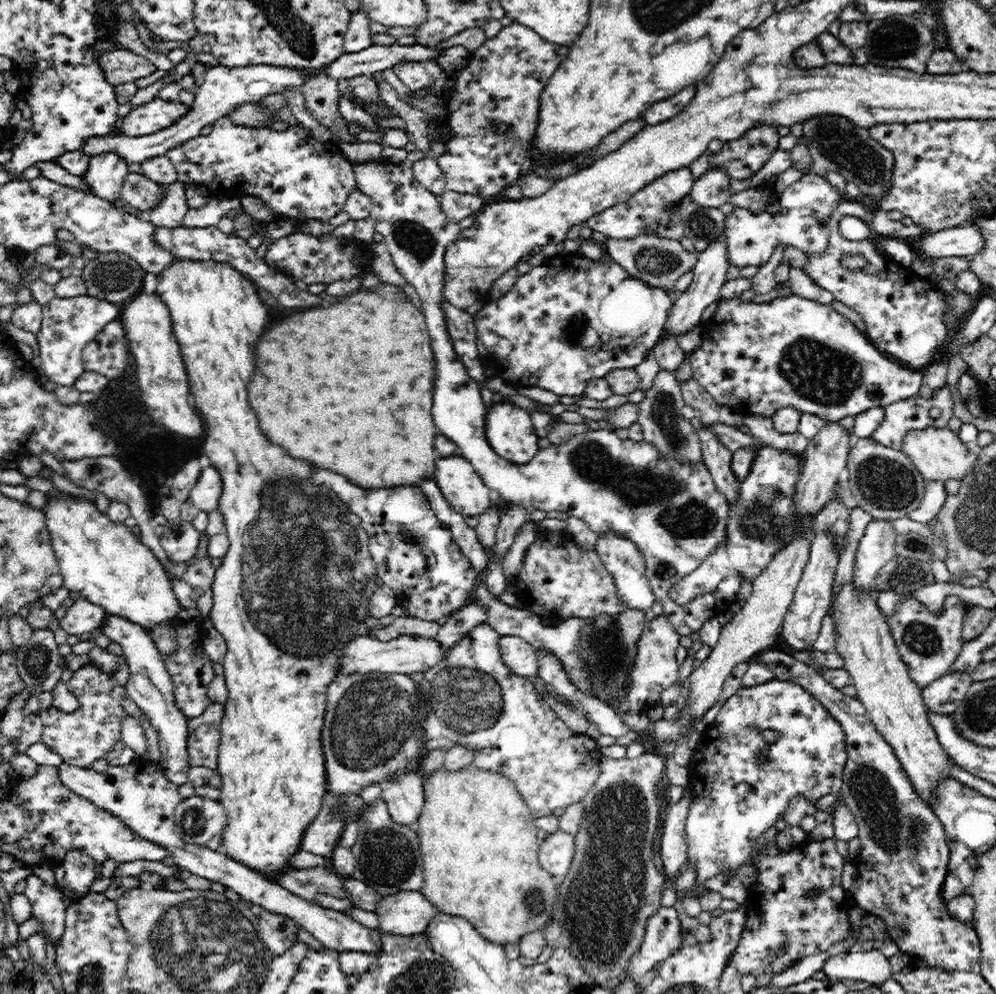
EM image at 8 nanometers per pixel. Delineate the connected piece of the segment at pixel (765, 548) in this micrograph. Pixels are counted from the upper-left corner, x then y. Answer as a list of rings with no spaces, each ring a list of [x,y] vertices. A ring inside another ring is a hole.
[[[714,423],[714,433],[718,440],[727,446],[732,452],[746,446],[755,446],[755,459],[753,465],[746,475],[740,480],[742,498],[738,506],[730,506],[728,513],[728,538],[724,545],[715,550],[707,560],[691,574],[684,576],[677,584],[674,584],[668,596],[675,604],[694,603],[700,595],[713,592],[717,585],[722,583],[729,576],[743,576],[744,581],[754,583],[757,576],[768,567],[769,561],[794,538],[796,531],[812,533],[815,537],[822,532],[827,532],[834,537],[834,543],[838,551],[842,552],[847,543],[848,530],[850,530],[848,508],[833,496],[822,512],[802,524],[795,524],[793,520],[793,494],[796,490],[797,479],[800,478],[803,459],[788,451],[780,451],[772,445],[768,446],[756,440],[751,434],[745,434],[730,425]]]

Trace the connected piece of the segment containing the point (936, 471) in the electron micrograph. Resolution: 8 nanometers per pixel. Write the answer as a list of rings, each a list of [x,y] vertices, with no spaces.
[[[932,427],[924,430],[910,430],[904,435],[902,446],[904,451],[918,469],[928,480],[962,480],[976,462],[978,455],[974,455],[947,427]]]

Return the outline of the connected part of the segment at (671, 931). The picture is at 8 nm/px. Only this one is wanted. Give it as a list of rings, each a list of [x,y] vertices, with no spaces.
[[[674,907],[660,908],[659,912],[648,920],[646,942],[642,944],[642,954],[639,960],[634,962],[632,973],[642,978],[652,970],[654,964],[670,957],[672,952],[678,953],[682,943],[684,946],[684,934],[680,932],[680,920]]]

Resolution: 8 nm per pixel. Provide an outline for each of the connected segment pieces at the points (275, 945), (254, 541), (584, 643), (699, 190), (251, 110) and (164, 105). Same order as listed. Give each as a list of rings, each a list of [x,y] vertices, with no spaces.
[[[267,910],[261,912],[259,918],[260,936],[274,957],[284,954],[296,941],[296,924],[283,914],[272,914]]]
[[[178,259],[166,266],[157,275],[156,294],[168,307],[172,318],[173,333],[181,346],[183,361],[187,367],[190,383],[191,399],[202,415],[206,436],[200,449],[210,459],[210,464],[221,476],[221,495],[217,510],[222,513],[224,526],[230,548],[222,559],[214,574],[212,584],[212,610],[209,619],[214,628],[222,634],[227,644],[224,660],[221,662],[224,674],[219,681],[225,680],[228,687],[228,698],[224,705],[224,716],[219,726],[220,742],[217,758],[217,771],[221,776],[220,803],[226,809],[227,824],[222,832],[221,851],[232,860],[246,865],[265,880],[276,880],[286,870],[292,870],[292,858],[300,850],[303,832],[320,812],[322,798],[327,792],[326,758],[323,753],[322,730],[327,712],[327,690],[338,674],[338,660],[344,654],[344,648],[354,638],[363,634],[365,620],[369,617],[369,603],[372,594],[377,590],[377,565],[369,550],[370,536],[360,524],[360,520],[348,510],[344,510],[342,500],[326,486],[312,486],[312,474],[308,474],[308,462],[300,462],[290,454],[284,454],[280,446],[270,444],[268,438],[260,432],[256,422],[256,414],[248,406],[248,378],[252,378],[254,358],[256,358],[256,342],[260,334],[264,334],[264,326],[268,324],[268,308],[259,295],[254,279],[236,269],[232,263],[218,259]]]
[[[626,609],[622,615],[604,615],[581,628],[577,658],[583,662],[583,670],[590,681],[594,696],[610,706],[617,705],[615,698],[628,692],[628,686],[632,684],[631,670],[635,668],[639,638],[646,626],[644,611]]]
[[[720,169],[708,170],[699,180],[693,181],[689,196],[703,208],[719,208],[731,198],[730,190],[728,174]]]
[[[261,102],[244,103],[240,107],[234,108],[232,112],[227,112],[230,122],[234,126],[248,126],[249,129],[270,129],[269,123],[280,121],[280,111],[269,111]]]
[[[157,96],[142,106],[133,107],[126,116],[120,119],[120,135],[128,137],[159,133],[168,126],[176,125],[193,106],[177,102],[165,102]]]

